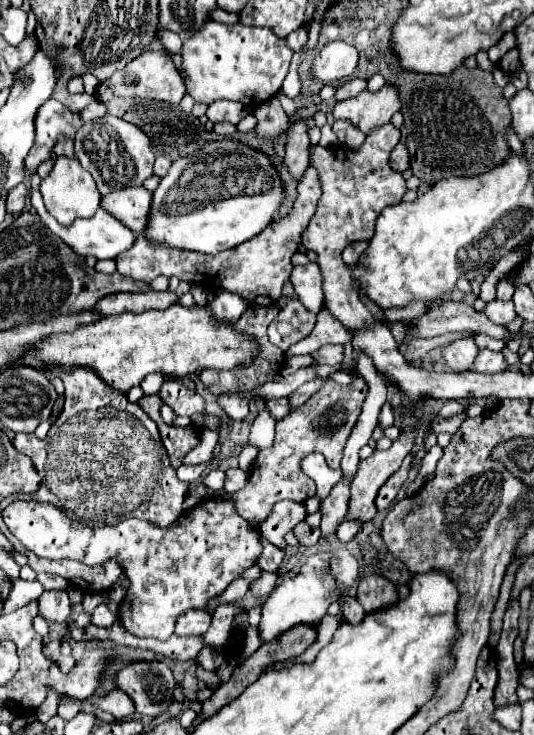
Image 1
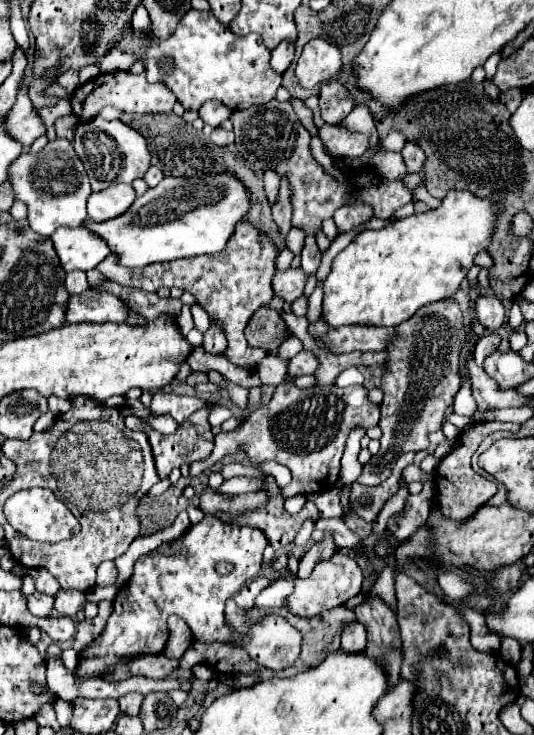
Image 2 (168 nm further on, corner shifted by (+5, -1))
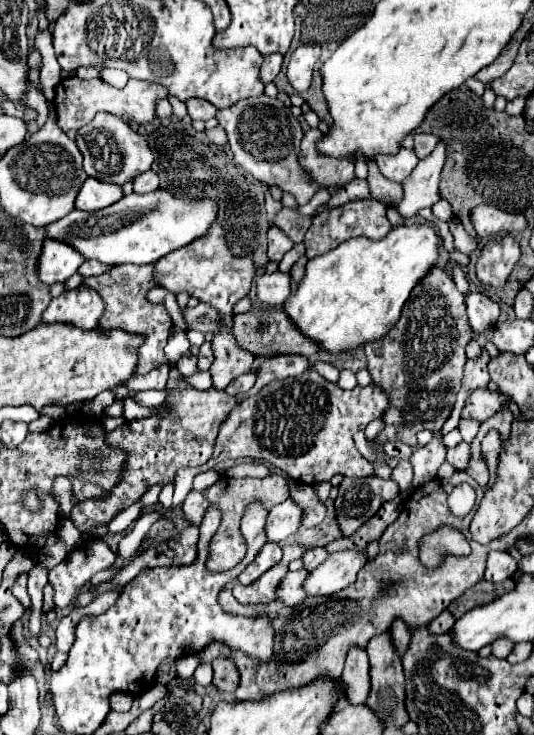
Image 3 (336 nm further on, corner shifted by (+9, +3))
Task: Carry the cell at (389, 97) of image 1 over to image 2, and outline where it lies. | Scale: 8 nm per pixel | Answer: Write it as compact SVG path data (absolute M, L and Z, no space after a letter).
M326 124L318 130L318 136L332 158L360 158L368 150L368 136L340 126Z

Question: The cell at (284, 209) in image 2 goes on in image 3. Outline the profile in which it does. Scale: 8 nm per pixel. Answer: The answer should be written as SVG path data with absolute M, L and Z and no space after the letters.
M272 226L268 230L268 258L270 260L276 260L280 262L282 256L294 246L294 242L290 238L286 238L286 234L278 228L278 226Z

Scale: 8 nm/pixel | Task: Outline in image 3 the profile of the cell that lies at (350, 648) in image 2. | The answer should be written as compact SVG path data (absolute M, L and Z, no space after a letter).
M352 648L348 650L348 658L344 664L344 674L342 674L344 684L348 686L346 698L352 704L364 704L368 690L370 690L370 678L368 678L368 656L366 650Z

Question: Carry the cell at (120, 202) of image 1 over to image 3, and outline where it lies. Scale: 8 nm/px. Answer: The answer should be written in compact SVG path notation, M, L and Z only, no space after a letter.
M86 178L86 182L80 188L80 194L76 198L76 208L80 210L102 210L106 206L112 206L112 202L118 202L122 198L122 188L116 184L106 184L96 178Z

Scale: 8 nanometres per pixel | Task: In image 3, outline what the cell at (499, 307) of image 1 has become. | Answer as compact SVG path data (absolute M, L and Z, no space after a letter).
M470 292L466 296L466 308L470 326L476 334L482 334L492 328L500 316L500 306L482 292Z

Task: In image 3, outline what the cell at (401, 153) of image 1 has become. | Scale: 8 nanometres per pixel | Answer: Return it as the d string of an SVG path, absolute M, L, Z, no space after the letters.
M418 134L414 136L414 152L416 156L422 160L426 158L438 144L438 138L436 136L430 136L430 134Z

